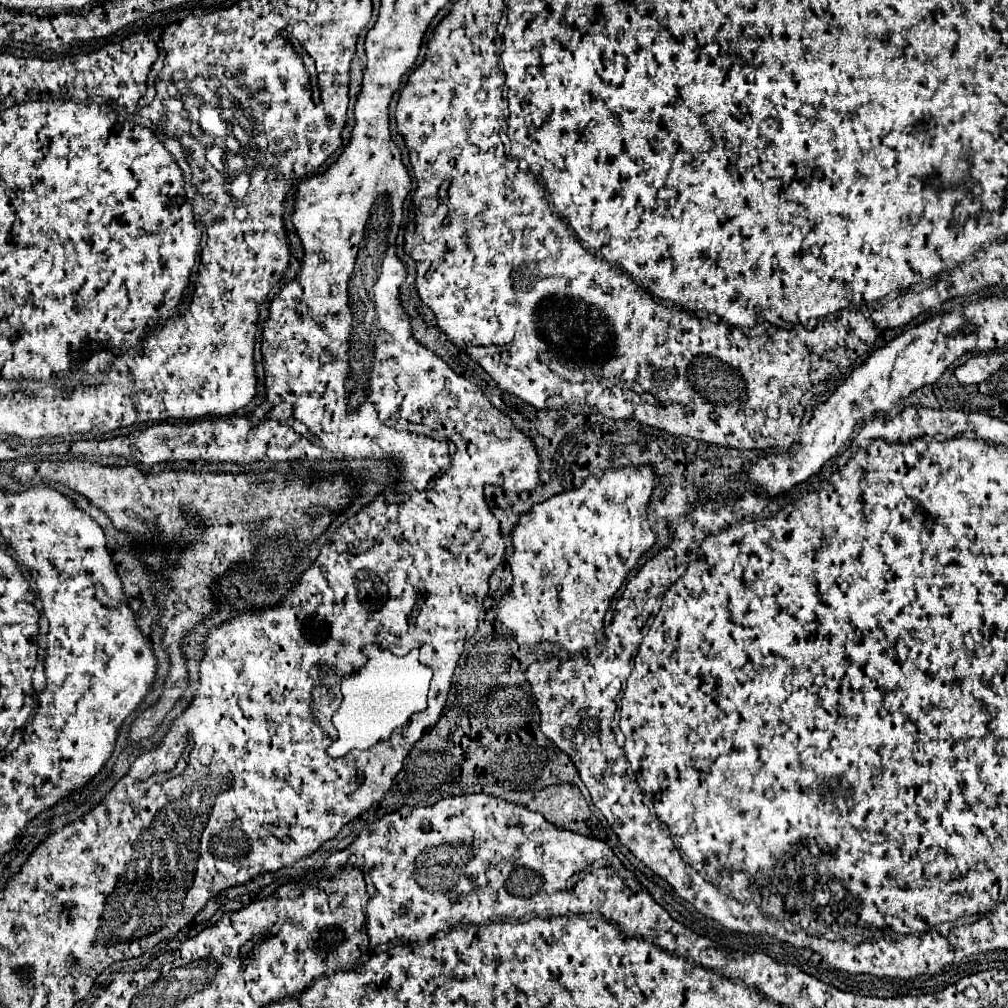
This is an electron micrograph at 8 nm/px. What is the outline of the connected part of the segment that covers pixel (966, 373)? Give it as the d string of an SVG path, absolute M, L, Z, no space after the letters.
M976 355L976 357L970 357L964 365L956 367L954 369L954 375L956 379L962 383L962 385L968 385L968 383L982 383L986 381L1000 365L1000 361L1004 361L1006 357L1004 355L998 355L998 357L988 357L988 355Z

